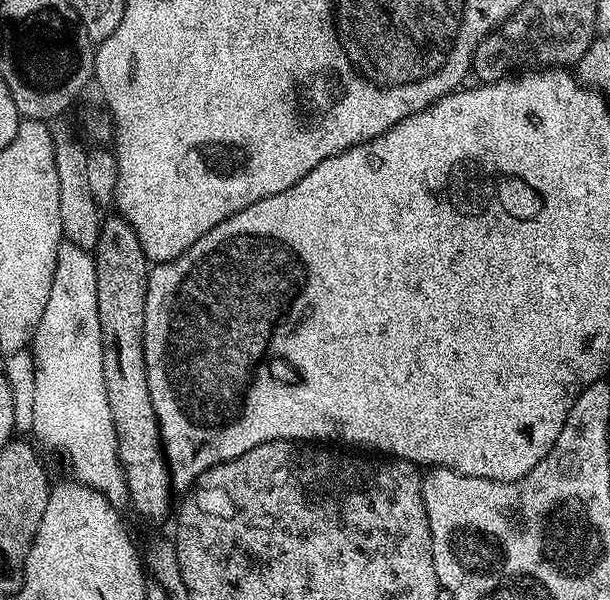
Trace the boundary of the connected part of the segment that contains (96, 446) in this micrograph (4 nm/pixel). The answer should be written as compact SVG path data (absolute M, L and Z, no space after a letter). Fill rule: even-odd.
M63 243L57 252L57 266L55 267L55 279L51 279L51 296L47 298L47 308L43 310L43 319L39 319L39 327L35 331L31 342L33 349L33 433L49 449L58 449L65 456L69 464L72 480L81 485L91 487L99 491L115 506L118 511L124 510L129 505L129 492L127 491L127 479L119 459L119 447L115 435L115 423L111 419L111 403L107 403L107 387L103 379L103 335L99 327L99 303L97 302L97 262L94 254L70 243Z

